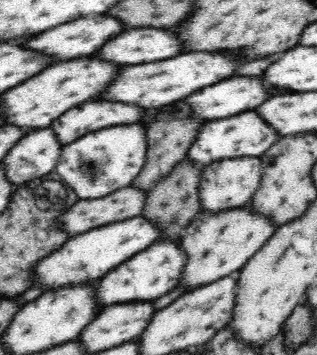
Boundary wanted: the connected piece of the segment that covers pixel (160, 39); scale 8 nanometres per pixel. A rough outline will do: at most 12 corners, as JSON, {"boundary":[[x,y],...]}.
{"boundary":[[139,28],[107,40],[95,56],[141,64],[181,54],[171,30]]}

